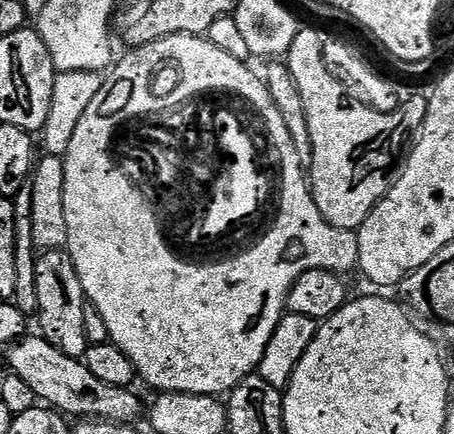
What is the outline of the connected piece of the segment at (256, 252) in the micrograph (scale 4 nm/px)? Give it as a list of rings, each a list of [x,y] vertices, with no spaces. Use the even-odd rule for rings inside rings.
[[[176,34],[175,36],[167,36],[163,40],[152,42],[151,44],[143,44],[125,53],[129,54],[123,55],[122,58],[120,55],[116,59],[112,69],[104,75],[102,87],[96,93],[95,100],[92,100],[91,104],[88,105],[87,112],[84,112],[83,116],[80,117],[79,124],[76,125],[75,134],[71,137],[70,147],[67,148],[67,152],[63,157],[65,163],[63,212],[67,212],[67,240],[69,241],[67,253],[69,259],[75,264],[75,272],[83,284],[83,292],[87,301],[95,304],[95,308],[99,308],[99,316],[103,316],[104,322],[107,323],[109,341],[125,353],[127,360],[131,360],[131,364],[135,364],[137,377],[142,383],[145,381],[147,385],[154,386],[154,391],[157,392],[225,396],[228,395],[229,391],[234,390],[243,379],[248,378],[250,374],[254,373],[257,365],[263,360],[263,351],[267,349],[267,340],[271,340],[271,332],[275,332],[275,328],[279,324],[282,314],[286,313],[285,301],[291,292],[291,284],[295,284],[295,280],[299,280],[299,276],[303,276],[303,272],[307,272],[308,270],[331,270],[334,274],[345,276],[348,275],[348,270],[356,271],[358,269],[357,257],[359,256],[359,248],[357,247],[357,236],[352,230],[335,228],[331,224],[327,224],[327,220],[323,220],[323,212],[319,212],[319,208],[313,199],[311,183],[308,177],[306,177],[306,167],[301,165],[299,152],[295,152],[295,144],[291,140],[291,132],[287,132],[287,124],[283,124],[283,116],[279,116],[279,108],[275,108],[275,100],[269,99],[269,89],[265,87],[260,77],[253,78],[252,72],[245,70],[249,69],[246,63],[235,60],[235,56],[230,56],[228,52],[222,52],[221,49],[215,48],[215,44],[211,44],[208,37],[200,34]],[[161,78],[166,78],[173,85],[169,91],[165,91],[162,94]],[[167,100],[177,102],[177,106],[181,106],[181,110],[177,110],[177,118],[169,118],[169,122],[173,122],[173,126],[113,126],[113,122],[117,122],[117,118],[125,118],[125,114],[137,114],[137,110],[146,110],[148,106],[167,104]]]

